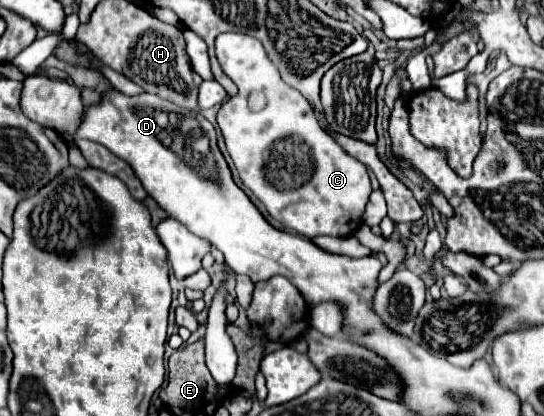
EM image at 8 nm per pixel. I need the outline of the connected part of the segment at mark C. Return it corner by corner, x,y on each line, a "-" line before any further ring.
221,33
215,39
215,53
223,71
239,87
239,93
235,97
229,97
227,103
221,105
217,125
221,127
225,145
245,187
255,193
255,197
267,207
271,217
307,239
319,235
353,235
355,229
363,225
365,205
373,191
367,167
351,157
331,135
327,135
319,127
309,101
281,79
279,69
271,63
257,37
245,33

